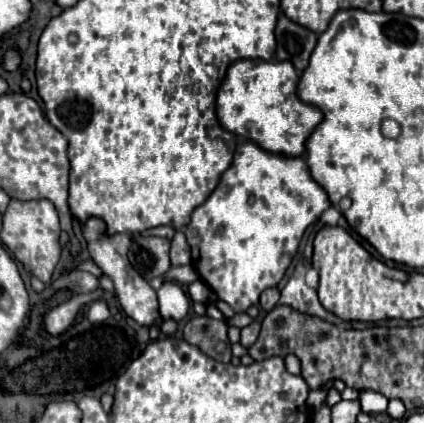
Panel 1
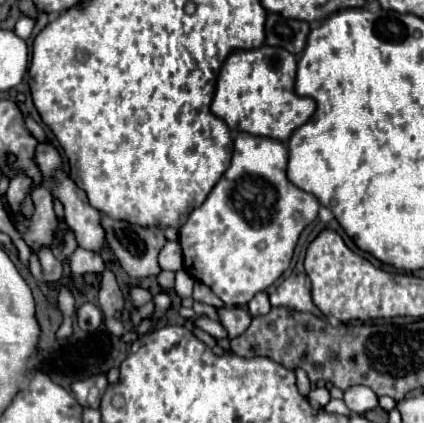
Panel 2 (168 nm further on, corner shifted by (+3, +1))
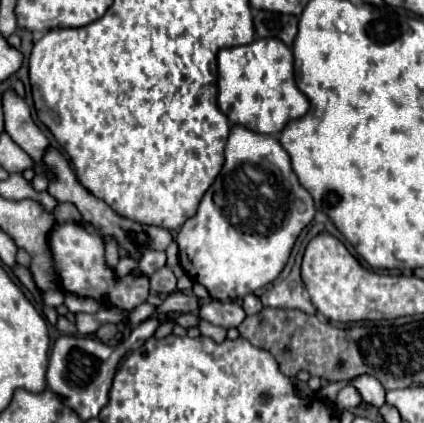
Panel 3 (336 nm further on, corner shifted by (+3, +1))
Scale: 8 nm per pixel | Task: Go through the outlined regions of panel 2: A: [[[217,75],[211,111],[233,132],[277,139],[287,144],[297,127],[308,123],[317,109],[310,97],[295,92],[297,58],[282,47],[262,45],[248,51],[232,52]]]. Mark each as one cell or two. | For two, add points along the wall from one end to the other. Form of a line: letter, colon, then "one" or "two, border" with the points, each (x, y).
A: one

